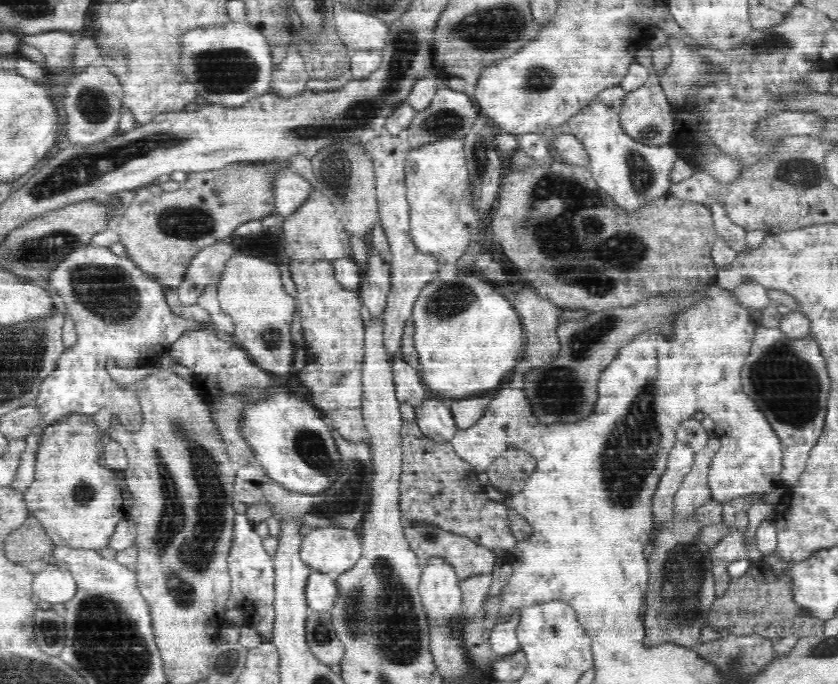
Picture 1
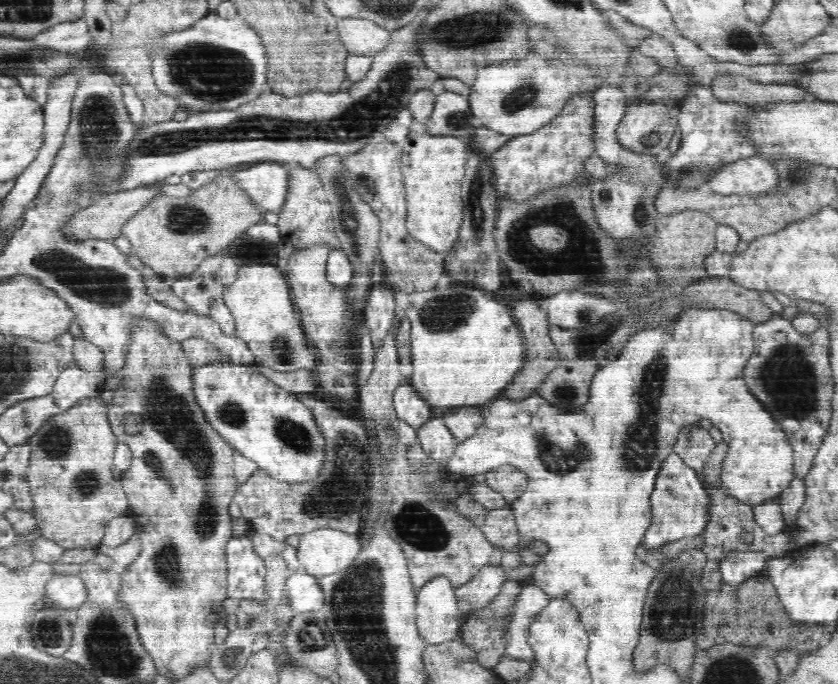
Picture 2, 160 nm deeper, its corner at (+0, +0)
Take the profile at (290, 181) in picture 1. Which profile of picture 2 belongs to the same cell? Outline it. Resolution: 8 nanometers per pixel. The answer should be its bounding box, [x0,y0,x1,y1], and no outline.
[238,162,291,213]

